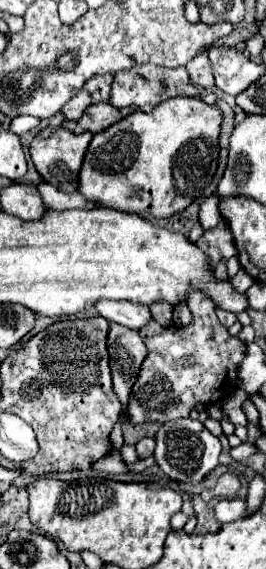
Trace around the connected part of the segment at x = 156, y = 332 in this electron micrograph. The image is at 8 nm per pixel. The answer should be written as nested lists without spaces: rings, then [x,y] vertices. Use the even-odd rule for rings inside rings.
[[[195,290],[189,296],[189,310],[193,314],[193,324],[187,328],[163,328],[151,320],[139,330],[149,354],[133,386],[129,422],[143,424],[187,418],[197,404],[215,404],[237,388],[237,374],[247,356],[247,346],[239,338],[229,336],[227,328],[219,324],[213,302],[205,294],[201,296],[201,292]]]

